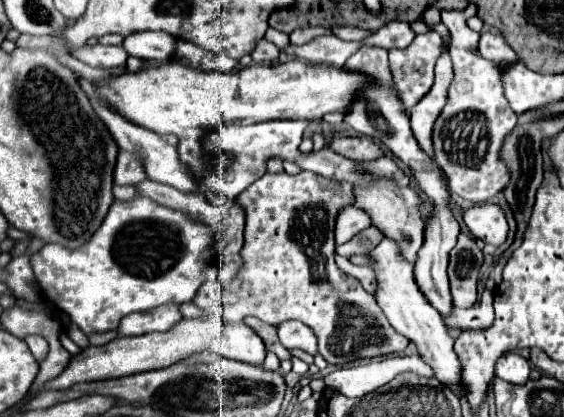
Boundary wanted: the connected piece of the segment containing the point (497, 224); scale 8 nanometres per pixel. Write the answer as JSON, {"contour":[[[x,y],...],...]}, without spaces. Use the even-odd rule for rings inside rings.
{"contour":[[[496,203],[474,205],[464,213],[464,223],[472,231],[474,237],[482,239],[488,245],[500,247],[508,237],[508,221],[506,213]]]}

